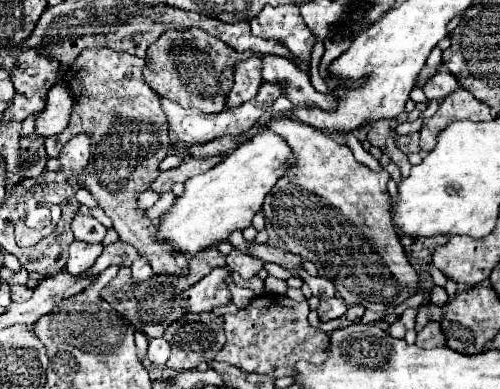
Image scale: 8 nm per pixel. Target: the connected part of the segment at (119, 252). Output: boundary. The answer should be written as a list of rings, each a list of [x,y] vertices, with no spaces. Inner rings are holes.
[[[116,241],[112,245],[104,247],[104,253],[96,259],[94,267],[86,273],[86,275],[98,275],[102,273],[106,267],[110,265],[124,265],[130,267],[134,263],[134,259],[138,259],[138,251],[134,251],[134,247],[130,247],[130,243],[124,241]]]

